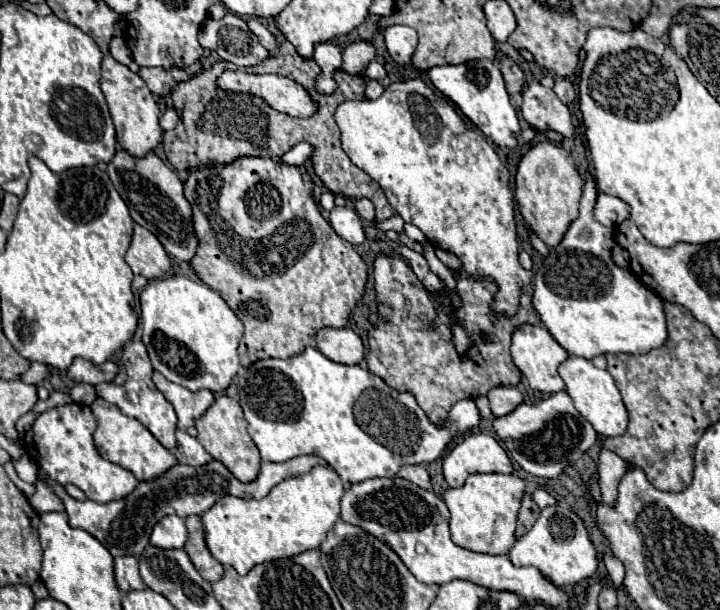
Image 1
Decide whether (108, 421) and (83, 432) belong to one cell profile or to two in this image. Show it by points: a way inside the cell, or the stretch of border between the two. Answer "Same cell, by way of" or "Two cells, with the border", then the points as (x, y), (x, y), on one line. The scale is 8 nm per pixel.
Two cells, with the border (90, 406), (98, 424), (94, 433), (94, 443), (97, 452), (105, 460), (132, 472), (133, 476), (139, 481)

